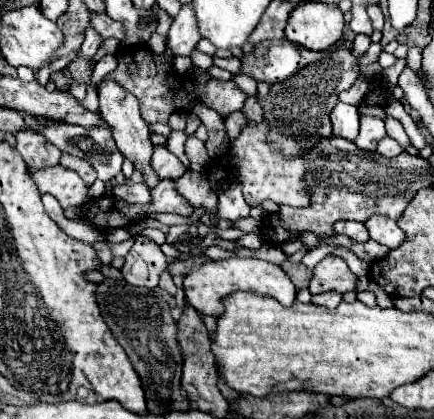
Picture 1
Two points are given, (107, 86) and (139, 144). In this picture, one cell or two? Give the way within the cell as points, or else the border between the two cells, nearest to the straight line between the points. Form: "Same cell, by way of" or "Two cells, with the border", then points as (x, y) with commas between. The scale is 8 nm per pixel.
Same cell, by way of (130, 128)

